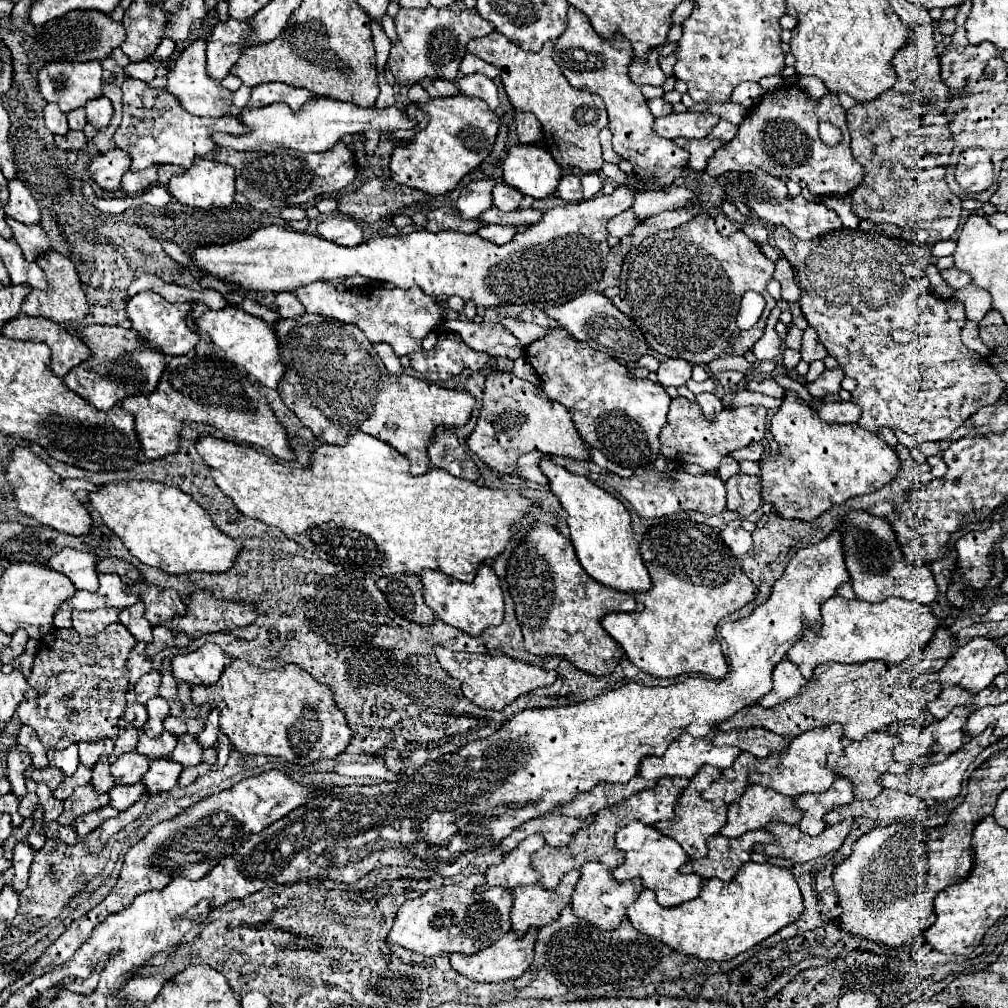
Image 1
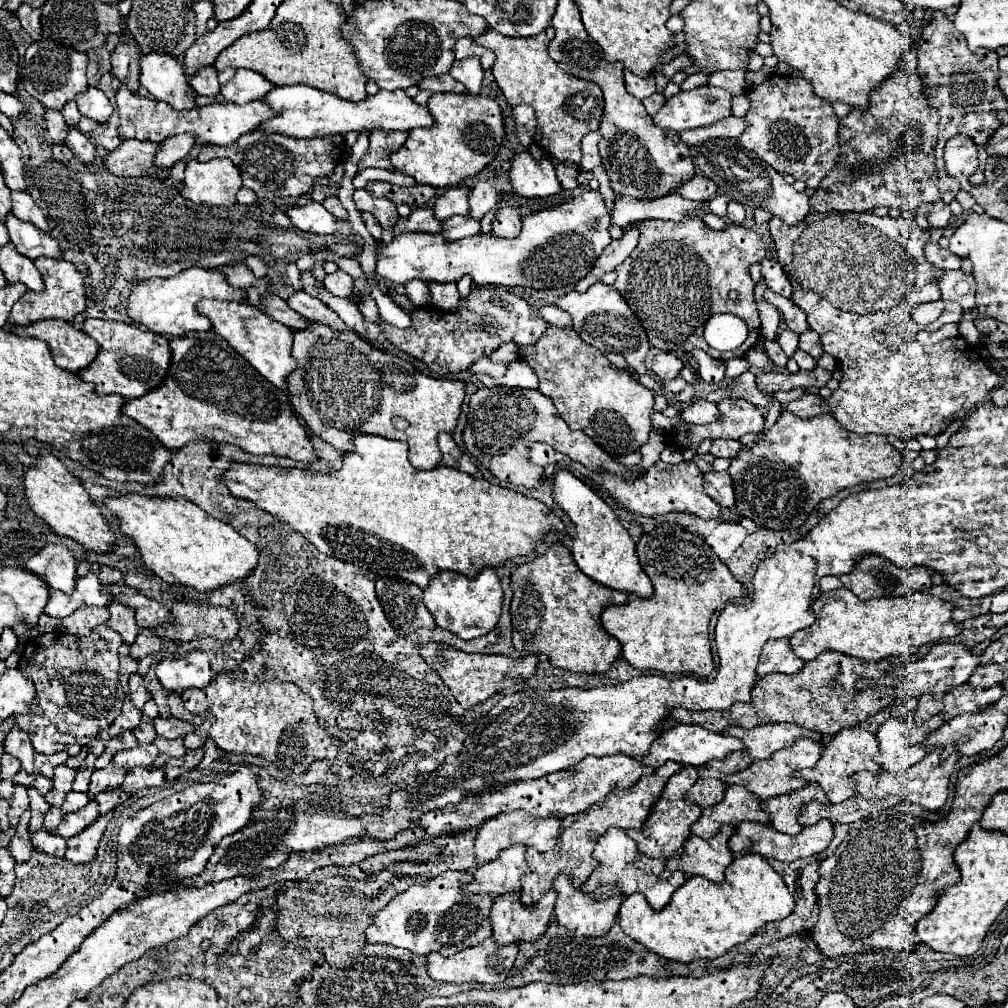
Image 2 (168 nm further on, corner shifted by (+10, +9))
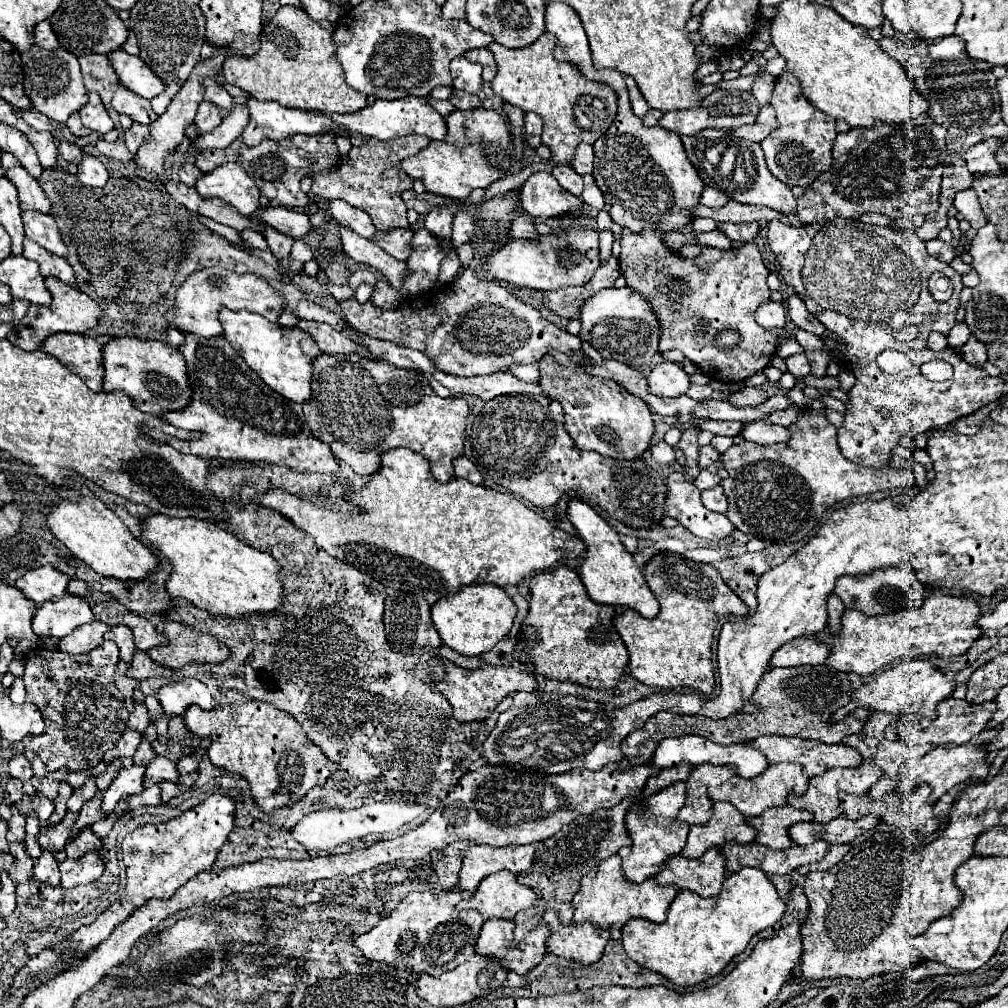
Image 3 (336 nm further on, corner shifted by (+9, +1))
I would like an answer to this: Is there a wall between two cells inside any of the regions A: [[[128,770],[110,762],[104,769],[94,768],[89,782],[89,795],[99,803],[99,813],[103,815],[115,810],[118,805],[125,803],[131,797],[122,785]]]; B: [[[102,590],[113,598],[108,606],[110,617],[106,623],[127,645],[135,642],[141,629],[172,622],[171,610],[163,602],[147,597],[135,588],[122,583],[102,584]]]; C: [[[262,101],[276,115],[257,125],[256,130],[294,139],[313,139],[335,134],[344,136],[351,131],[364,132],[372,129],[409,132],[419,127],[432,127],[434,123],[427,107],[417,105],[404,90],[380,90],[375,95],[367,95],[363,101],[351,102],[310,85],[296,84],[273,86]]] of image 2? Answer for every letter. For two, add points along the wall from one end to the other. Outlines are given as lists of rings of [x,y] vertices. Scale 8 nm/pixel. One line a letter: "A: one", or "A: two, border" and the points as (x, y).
A: two, border (121, 787), (105, 788), (94, 797)
B: two, border (113, 599), (126, 605), (134, 612), (136, 624), (140, 629)
C: one

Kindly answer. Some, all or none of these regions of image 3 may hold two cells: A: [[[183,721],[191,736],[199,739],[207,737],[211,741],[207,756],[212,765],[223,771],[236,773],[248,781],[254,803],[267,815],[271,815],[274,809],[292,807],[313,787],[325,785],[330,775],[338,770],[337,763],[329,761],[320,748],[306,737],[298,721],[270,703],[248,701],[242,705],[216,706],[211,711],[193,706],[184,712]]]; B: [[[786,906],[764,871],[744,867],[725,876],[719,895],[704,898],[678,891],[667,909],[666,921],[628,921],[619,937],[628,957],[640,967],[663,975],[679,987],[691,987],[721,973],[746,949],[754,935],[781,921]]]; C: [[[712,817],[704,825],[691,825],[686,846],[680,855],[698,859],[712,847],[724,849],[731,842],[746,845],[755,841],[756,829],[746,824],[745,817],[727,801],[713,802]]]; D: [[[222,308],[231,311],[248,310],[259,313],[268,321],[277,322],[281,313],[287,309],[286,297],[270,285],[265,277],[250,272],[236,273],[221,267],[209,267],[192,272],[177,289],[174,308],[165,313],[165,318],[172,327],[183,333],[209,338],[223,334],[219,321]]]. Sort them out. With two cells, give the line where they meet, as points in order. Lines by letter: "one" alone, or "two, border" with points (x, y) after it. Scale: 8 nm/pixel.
A: one
B: one
C: one
D: one

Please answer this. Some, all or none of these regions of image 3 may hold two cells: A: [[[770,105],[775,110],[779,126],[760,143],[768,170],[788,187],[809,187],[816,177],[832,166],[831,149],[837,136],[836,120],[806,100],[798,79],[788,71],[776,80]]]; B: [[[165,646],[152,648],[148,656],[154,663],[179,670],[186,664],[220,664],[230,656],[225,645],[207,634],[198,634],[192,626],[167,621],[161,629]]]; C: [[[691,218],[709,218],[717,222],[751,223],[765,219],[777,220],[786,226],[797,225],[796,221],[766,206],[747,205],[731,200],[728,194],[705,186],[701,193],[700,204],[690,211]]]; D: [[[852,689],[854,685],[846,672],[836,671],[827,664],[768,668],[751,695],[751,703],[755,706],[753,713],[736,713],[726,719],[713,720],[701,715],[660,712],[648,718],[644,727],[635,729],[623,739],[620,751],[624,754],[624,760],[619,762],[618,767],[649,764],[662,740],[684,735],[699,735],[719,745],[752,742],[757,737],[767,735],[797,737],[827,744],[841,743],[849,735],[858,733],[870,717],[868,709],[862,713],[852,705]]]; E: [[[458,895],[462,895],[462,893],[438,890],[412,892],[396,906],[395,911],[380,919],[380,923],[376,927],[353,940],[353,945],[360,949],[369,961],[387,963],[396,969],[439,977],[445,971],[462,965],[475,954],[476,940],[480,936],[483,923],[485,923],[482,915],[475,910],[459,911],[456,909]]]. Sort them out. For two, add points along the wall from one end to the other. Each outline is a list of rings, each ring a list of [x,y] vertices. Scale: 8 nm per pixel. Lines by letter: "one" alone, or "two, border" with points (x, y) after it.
A: one
B: one
C: two, border (730, 199), (726, 204), (716, 208), (700, 204)
D: one
E: one

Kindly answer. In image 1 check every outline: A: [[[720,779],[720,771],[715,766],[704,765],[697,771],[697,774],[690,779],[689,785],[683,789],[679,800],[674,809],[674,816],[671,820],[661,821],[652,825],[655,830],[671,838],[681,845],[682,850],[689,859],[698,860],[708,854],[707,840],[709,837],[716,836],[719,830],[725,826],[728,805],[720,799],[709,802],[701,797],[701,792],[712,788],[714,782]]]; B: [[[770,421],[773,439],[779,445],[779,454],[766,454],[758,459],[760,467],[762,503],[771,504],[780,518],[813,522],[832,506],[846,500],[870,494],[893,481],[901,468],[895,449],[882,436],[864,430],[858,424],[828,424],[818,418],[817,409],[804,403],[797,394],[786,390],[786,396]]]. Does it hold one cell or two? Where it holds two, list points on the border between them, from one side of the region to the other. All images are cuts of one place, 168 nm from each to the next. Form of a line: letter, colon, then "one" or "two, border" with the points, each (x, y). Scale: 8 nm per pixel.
A: one
B: one

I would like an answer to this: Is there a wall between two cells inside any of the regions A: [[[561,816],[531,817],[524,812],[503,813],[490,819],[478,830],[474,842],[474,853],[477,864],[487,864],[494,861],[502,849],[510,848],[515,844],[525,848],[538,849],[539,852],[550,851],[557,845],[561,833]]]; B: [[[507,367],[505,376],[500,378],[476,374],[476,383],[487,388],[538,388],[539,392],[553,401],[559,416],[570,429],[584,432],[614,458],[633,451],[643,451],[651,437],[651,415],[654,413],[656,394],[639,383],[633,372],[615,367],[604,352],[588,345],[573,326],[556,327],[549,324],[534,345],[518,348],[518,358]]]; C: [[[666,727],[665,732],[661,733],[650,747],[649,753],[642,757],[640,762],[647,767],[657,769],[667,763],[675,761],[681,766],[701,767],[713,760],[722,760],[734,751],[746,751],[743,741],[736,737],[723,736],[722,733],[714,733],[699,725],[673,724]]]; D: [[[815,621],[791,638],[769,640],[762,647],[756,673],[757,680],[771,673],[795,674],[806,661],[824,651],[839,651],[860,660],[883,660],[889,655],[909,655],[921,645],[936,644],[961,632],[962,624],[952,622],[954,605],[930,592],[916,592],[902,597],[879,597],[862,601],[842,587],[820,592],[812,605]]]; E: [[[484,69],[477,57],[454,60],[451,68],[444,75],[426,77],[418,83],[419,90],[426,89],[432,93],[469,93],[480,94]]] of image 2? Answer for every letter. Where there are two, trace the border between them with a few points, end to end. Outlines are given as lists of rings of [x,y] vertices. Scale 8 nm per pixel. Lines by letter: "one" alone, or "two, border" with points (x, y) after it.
A: one
B: two, border (518, 358), (534, 372), (538, 380), (538, 388)
C: one
D: two, border (788, 638), (787, 642), (790, 649), (804, 662)
E: two, border (448, 72), (457, 80), (466, 91)

